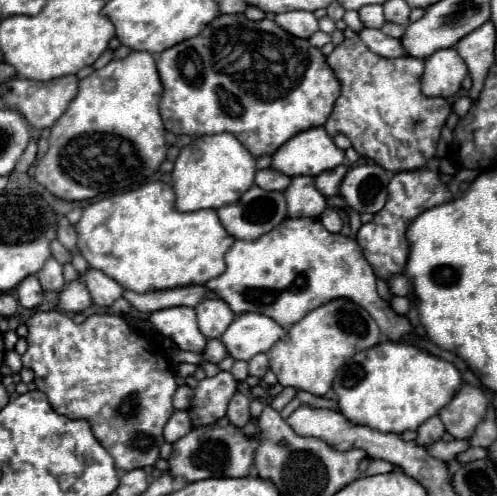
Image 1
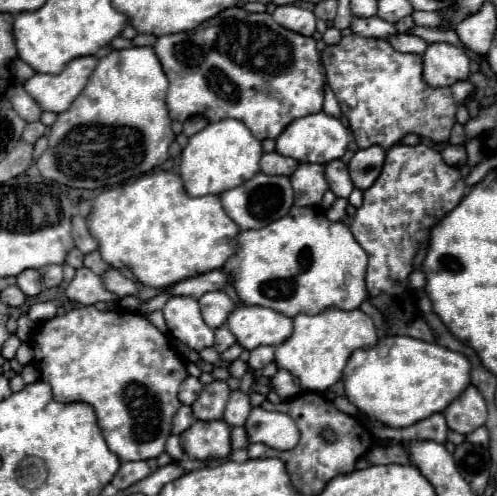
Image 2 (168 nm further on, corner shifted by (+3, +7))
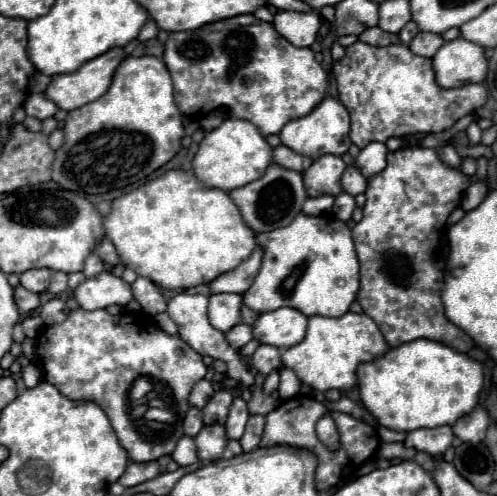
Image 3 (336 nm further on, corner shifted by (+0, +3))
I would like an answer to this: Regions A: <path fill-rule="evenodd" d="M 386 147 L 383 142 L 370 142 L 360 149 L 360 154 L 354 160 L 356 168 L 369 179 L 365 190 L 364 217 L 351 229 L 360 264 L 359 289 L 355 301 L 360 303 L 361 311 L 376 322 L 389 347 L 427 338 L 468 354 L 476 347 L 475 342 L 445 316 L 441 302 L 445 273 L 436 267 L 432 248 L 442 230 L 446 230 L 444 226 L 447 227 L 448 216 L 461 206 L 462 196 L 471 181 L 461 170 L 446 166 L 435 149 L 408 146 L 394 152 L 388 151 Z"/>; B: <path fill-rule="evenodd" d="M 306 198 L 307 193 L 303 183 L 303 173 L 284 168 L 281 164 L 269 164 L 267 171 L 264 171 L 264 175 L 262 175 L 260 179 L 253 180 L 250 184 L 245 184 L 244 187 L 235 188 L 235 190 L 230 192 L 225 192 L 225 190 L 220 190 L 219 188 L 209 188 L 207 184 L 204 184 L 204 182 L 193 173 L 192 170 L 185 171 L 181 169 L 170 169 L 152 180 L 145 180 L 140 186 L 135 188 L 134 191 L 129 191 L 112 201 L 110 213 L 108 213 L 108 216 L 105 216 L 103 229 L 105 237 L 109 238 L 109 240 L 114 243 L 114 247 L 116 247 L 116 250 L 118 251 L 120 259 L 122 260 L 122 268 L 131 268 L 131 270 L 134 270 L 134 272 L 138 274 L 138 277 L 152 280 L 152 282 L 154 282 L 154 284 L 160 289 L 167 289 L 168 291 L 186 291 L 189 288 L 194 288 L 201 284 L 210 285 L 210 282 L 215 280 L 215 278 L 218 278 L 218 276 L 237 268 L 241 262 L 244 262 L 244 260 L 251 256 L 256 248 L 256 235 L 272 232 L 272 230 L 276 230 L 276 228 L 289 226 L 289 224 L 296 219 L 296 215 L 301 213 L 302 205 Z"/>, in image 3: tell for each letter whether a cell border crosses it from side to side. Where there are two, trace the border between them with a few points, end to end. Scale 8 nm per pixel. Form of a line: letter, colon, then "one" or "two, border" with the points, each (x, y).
A: two, border (388, 151), (383, 168), (369, 179)
B: two, border (229, 192), (229, 196), (237, 205), (242, 218), (257, 233)

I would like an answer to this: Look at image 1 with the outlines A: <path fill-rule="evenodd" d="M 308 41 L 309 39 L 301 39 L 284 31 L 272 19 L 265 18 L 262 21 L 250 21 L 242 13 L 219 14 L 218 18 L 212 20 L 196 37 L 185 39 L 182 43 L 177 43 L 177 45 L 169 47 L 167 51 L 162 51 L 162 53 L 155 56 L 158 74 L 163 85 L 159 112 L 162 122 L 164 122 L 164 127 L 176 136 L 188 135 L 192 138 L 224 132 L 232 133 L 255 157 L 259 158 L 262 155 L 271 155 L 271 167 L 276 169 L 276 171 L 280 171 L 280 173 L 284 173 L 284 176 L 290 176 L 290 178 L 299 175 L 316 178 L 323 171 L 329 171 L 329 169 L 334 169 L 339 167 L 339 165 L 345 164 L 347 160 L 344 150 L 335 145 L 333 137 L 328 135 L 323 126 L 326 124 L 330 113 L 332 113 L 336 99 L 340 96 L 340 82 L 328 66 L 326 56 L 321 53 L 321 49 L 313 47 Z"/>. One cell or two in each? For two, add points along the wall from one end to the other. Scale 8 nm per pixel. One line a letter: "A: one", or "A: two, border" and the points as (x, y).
A: two, border (322, 126), (312, 126), (296, 132), (272, 155)

